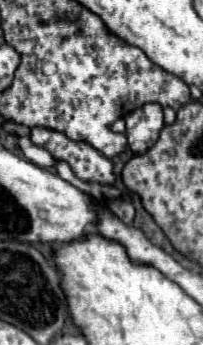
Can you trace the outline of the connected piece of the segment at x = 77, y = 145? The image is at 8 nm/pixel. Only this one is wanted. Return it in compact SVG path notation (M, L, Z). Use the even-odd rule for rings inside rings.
M46 127L30 129L30 139L34 145L48 149L54 159L66 161L72 167L74 175L82 181L100 185L112 185L116 181L114 163L84 141L70 141L64 133Z

